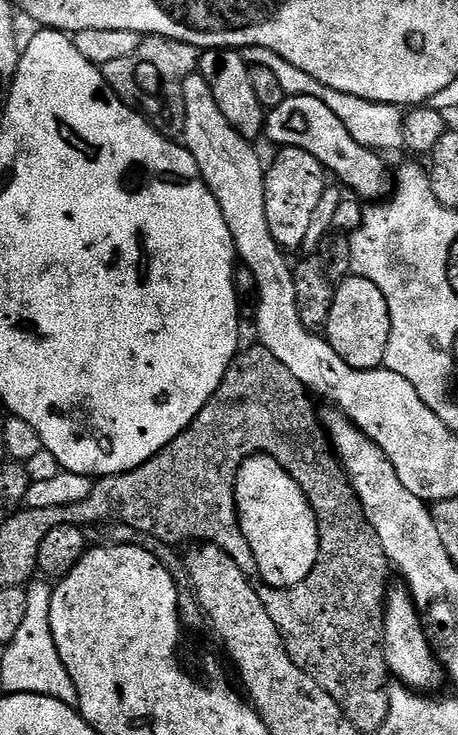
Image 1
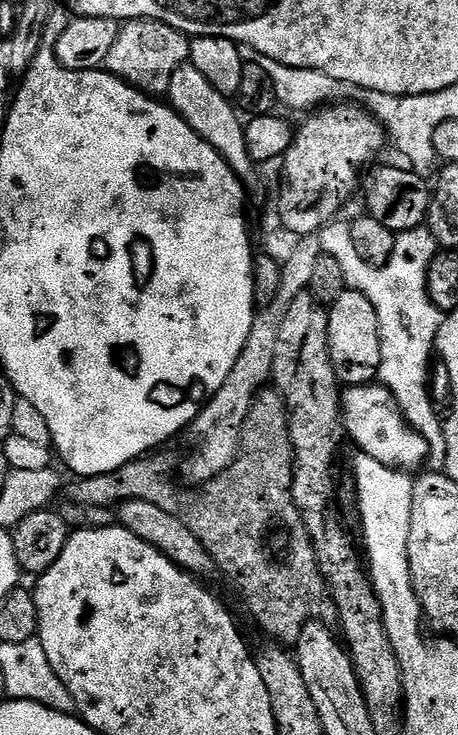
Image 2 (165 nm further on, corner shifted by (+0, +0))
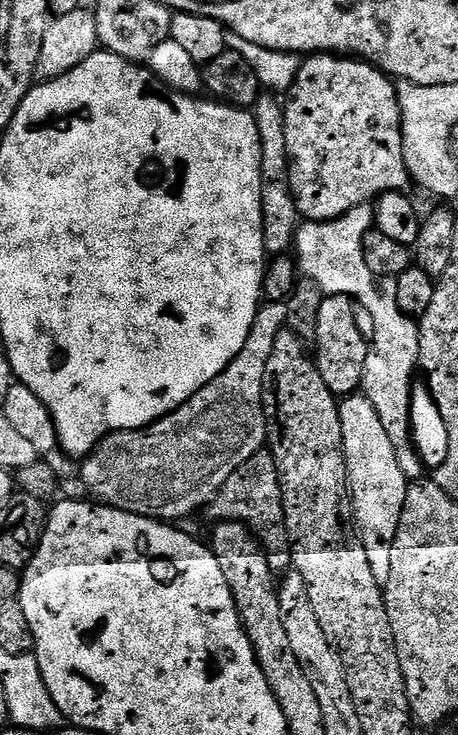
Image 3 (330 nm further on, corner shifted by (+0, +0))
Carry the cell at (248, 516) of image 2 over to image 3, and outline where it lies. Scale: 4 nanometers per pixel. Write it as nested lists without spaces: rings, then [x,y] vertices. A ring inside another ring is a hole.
[[[262,450],[250,458],[222,486],[222,490],[215,496],[206,512],[213,516],[213,521],[239,520],[254,533],[265,552],[268,553],[270,570],[277,574],[289,571],[292,564],[292,553],[288,543],[288,531],[284,525],[284,499],[280,489],[280,475],[271,451]]]

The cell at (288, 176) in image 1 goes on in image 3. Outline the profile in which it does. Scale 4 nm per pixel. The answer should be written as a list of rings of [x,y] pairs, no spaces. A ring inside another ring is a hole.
[[[318,52],[309,55],[301,63],[298,70],[298,78],[290,89],[292,101],[283,105],[285,122],[285,142],[288,151],[289,184],[292,187],[293,200],[297,204],[299,215],[308,222],[322,220],[337,220],[340,216],[360,205],[367,205],[375,201],[386,192],[404,192],[407,184],[410,184],[406,158],[404,157],[404,135],[402,134],[402,118],[400,117],[400,99],[396,93],[396,84],[393,77],[368,64],[364,60],[349,58],[344,54],[330,52]]]

